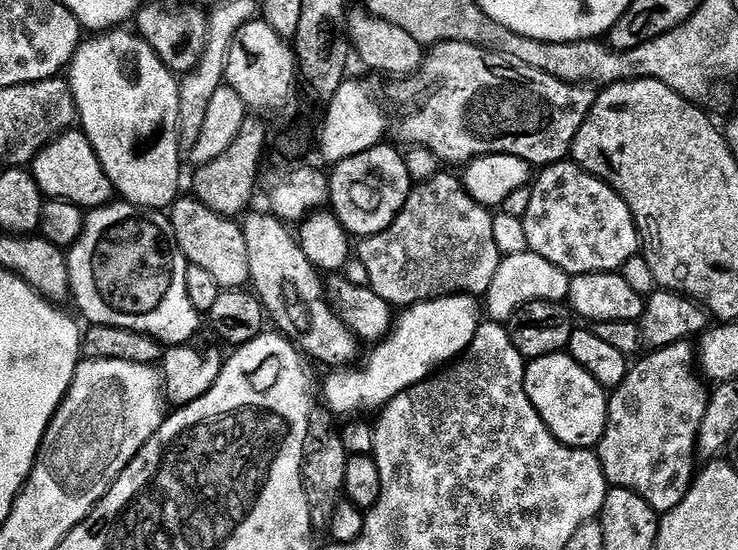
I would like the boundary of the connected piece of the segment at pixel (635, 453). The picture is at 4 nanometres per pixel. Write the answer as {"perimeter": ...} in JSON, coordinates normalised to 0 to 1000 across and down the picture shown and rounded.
{"perimeter":[[[925,618],[901,633],[888,635],[879,638],[871,651],[863,653],[852,667],[844,696],[824,722],[824,780],[818,784],[810,809],[810,827],[818,847],[818,867],[822,869],[825,882],[864,898],[892,935],[913,927],[913,920],[924,913],[940,871],[938,829],[940,836],[943,798],[962,724],[957,713],[954,716],[953,705],[938,680],[938,669],[940,676],[938,629],[934,620]]]}

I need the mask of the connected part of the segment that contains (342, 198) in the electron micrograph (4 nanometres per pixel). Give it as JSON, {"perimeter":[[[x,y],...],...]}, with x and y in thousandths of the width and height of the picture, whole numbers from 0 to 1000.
{"perimeter":[[[511,265],[496,273],[484,284],[476,284],[461,293],[447,313],[447,373],[449,384],[461,398],[461,407],[478,431],[492,433],[509,429],[520,422],[537,402],[537,391],[547,378],[550,360],[558,349],[561,329],[550,309],[550,295],[546,282],[531,269]]]}

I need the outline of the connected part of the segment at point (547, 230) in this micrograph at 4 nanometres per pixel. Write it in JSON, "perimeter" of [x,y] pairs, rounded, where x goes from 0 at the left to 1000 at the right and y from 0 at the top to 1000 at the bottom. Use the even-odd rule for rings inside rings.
{"perimeter":[[[779,295],[745,298],[733,313],[737,315],[733,320],[730,315],[720,336],[718,375],[707,398],[715,442],[714,456],[740,469],[741,476],[759,485],[772,504],[801,495],[840,495],[848,476],[869,464],[867,420],[862,415],[848,367],[827,336],[801,320]]]}

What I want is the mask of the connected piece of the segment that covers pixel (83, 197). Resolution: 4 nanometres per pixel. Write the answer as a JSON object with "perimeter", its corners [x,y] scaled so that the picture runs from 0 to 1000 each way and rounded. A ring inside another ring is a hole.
{"perimeter":[[[92,236],[56,269],[46,293],[49,333],[61,358],[93,364],[110,380],[134,378],[150,365],[154,344],[119,249],[108,236]]]}

